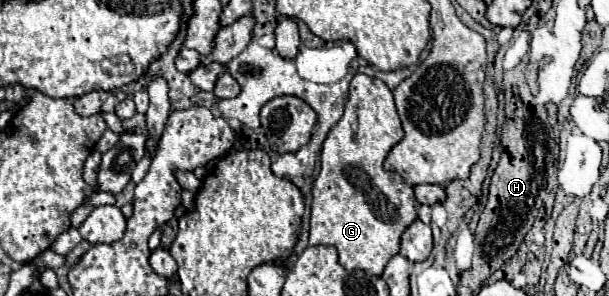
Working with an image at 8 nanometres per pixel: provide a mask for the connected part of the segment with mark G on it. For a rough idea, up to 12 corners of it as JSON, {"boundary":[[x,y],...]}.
{"boundary":[[355,74],[313,182],[309,244],[381,276],[417,220],[383,168],[403,138],[385,82]]}

